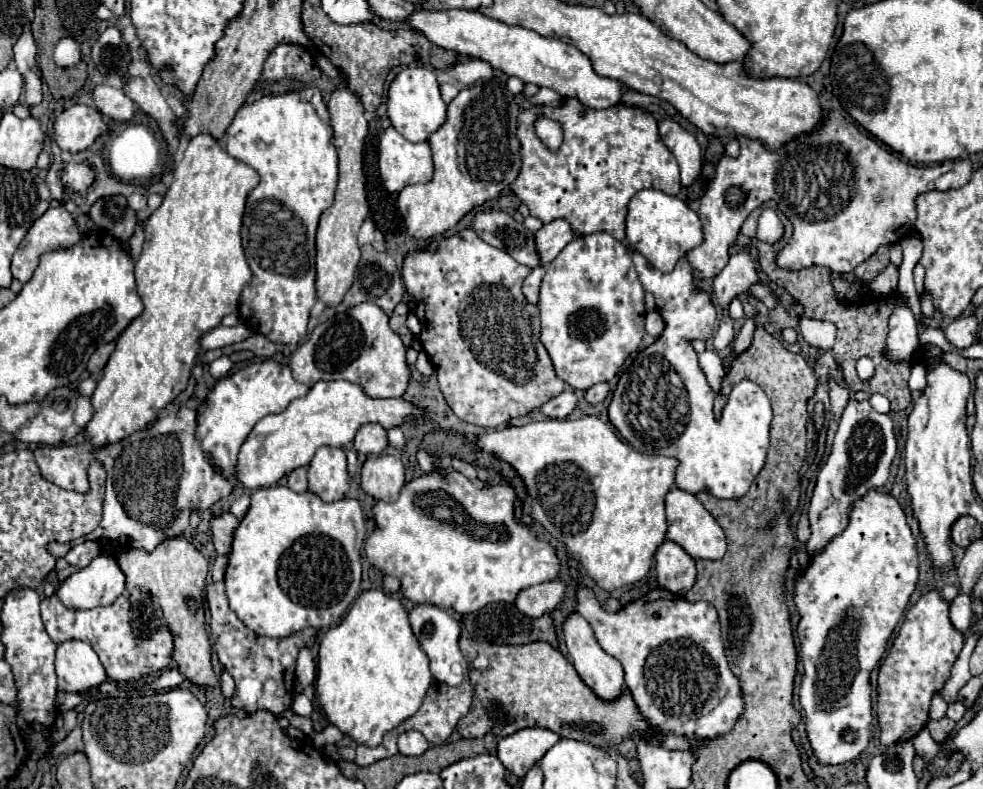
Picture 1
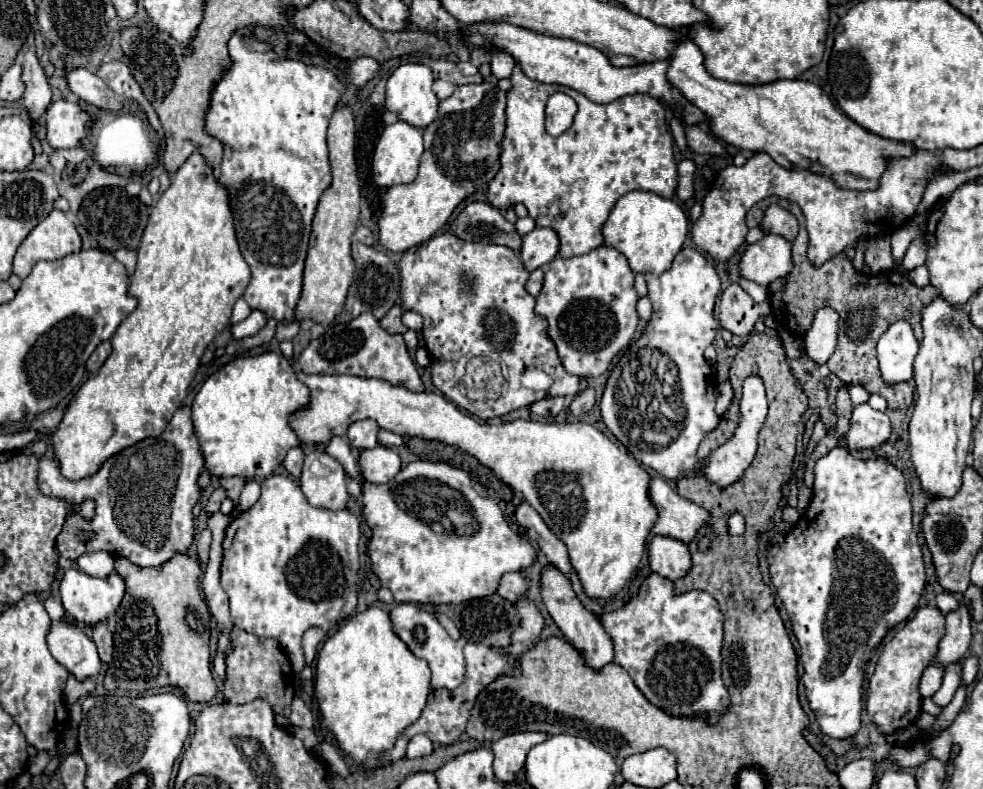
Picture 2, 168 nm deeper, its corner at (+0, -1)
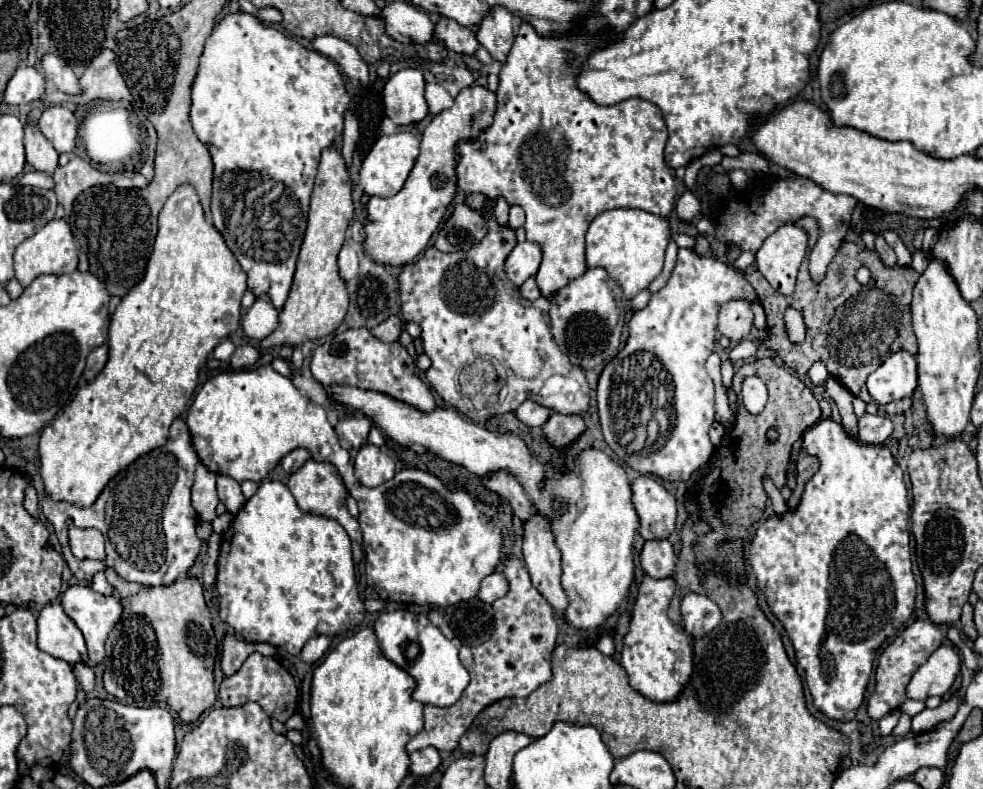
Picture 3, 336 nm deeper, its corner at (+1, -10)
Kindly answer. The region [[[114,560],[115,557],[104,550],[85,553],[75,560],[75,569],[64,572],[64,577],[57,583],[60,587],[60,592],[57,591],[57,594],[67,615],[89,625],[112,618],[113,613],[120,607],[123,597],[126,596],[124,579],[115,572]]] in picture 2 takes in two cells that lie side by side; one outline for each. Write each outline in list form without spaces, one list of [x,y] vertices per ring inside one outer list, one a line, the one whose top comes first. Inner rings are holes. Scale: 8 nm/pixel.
[[[96,551],[91,553],[81,554],[75,560],[76,568],[82,570],[89,576],[104,578],[114,572],[115,557],[108,551]]]
[[[77,568],[68,569],[64,572],[64,577],[57,583],[60,592],[58,597],[62,601],[67,615],[73,616],[76,621],[94,625],[102,620],[112,618],[113,613],[120,607],[123,597],[125,597],[125,583],[117,572],[111,572],[104,578],[89,576]]]

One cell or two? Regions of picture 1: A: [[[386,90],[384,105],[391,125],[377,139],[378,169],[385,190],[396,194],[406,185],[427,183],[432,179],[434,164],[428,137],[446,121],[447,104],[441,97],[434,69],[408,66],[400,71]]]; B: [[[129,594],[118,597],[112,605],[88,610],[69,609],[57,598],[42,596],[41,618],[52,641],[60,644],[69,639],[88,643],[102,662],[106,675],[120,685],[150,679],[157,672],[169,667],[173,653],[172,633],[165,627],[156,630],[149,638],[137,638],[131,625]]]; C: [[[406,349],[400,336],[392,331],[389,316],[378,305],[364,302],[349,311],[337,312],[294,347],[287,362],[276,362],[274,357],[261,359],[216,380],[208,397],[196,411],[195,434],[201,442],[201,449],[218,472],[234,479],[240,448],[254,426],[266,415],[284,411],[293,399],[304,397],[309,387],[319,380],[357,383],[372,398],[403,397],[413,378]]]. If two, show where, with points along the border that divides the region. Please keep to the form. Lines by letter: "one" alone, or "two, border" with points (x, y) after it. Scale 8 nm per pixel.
A: two, border (392, 126), (410, 140), (426, 141)
B: one
C: two, border (287, 361), (291, 374), (308, 387)

